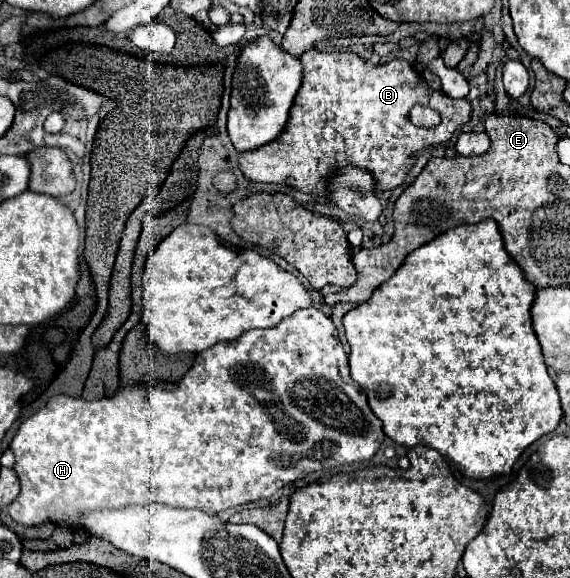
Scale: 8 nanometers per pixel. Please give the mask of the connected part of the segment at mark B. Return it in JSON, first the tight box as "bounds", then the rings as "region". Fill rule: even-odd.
{"bounds":[239,49,473,195],"region":[[[317,49],[305,51],[305,55],[301,55],[299,59],[305,67],[303,85],[295,97],[295,103],[291,107],[291,115],[283,133],[271,143],[239,155],[239,169],[249,181],[285,183],[303,193],[325,195],[325,183],[323,183],[325,175],[329,175],[335,167],[357,165],[373,173],[377,181],[377,191],[393,189],[399,183],[403,183],[407,171],[415,163],[411,155],[417,149],[423,149],[435,143],[447,143],[453,137],[455,129],[471,119],[473,109],[467,99],[451,99],[443,91],[431,89],[423,79],[423,75],[417,73],[413,65],[403,59],[393,59],[383,65],[373,65],[369,61],[363,61],[355,53],[347,53],[347,51],[325,53]],[[417,103],[429,105],[431,109],[439,109],[443,123],[431,129],[413,127],[413,123],[409,121],[409,109]]]}

